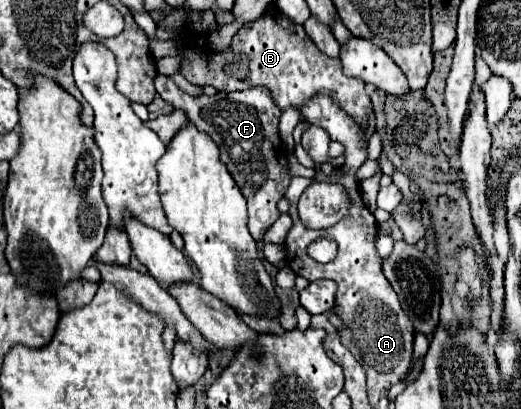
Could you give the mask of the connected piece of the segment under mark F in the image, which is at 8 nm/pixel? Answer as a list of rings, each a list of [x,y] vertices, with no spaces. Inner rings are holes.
[[[156,75],[154,85],[166,103],[172,103],[176,109],[184,109],[188,119],[214,139],[222,153],[222,161],[226,163],[230,175],[238,181],[238,187],[248,201],[250,233],[256,241],[262,241],[268,227],[280,217],[276,205],[290,185],[286,147],[278,135],[278,121],[282,111],[278,109],[270,91],[264,87],[248,87],[240,93],[190,97],[182,93],[182,89],[176,87],[176,83],[166,75]]]

